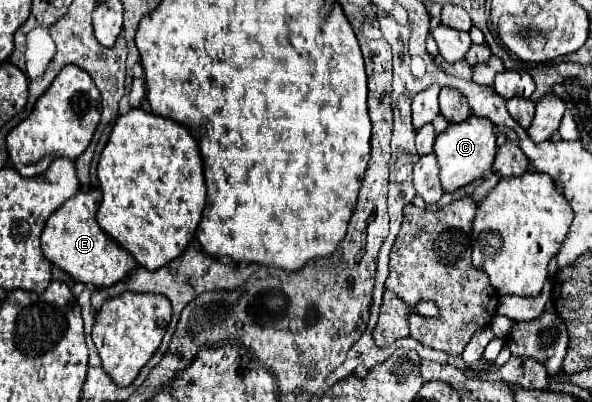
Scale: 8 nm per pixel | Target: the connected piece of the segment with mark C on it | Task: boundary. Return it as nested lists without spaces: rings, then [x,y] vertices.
[[[468,116],[460,124],[450,124],[442,134],[436,136],[434,154],[440,164],[440,182],[444,192],[454,192],[482,178],[492,168],[494,154],[496,154],[494,124],[488,118],[480,118],[480,116]]]

